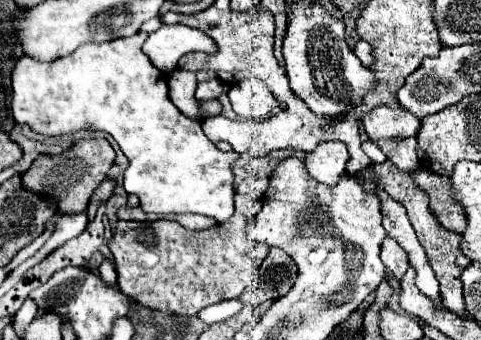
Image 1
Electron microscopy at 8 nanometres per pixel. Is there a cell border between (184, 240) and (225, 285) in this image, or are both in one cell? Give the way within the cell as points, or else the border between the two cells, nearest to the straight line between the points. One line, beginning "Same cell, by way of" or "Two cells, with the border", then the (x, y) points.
Same cell, by way of (217, 273)

